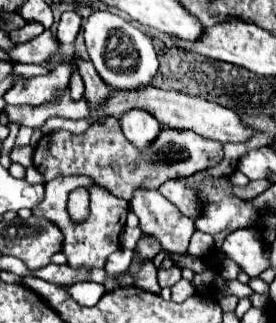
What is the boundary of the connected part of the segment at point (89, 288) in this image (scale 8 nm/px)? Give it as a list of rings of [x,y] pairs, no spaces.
[[[77,283],[77,285],[65,287],[65,289],[69,289],[69,293],[75,297],[75,301],[85,307],[93,307],[99,301],[99,297],[105,293],[105,287],[99,283]]]

